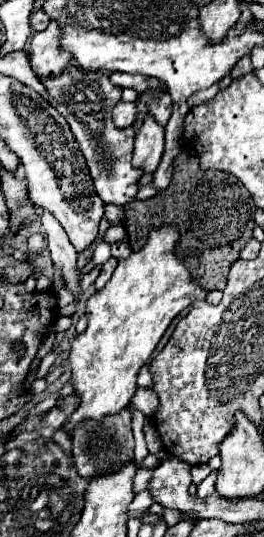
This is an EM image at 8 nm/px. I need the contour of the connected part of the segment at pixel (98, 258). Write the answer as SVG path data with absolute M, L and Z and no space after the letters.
M99 242L99 244L95 244L92 261L81 270L81 273L83 275L89 273L96 264L103 264L109 256L111 256L111 254L109 254L109 244L107 244L107 242Z

